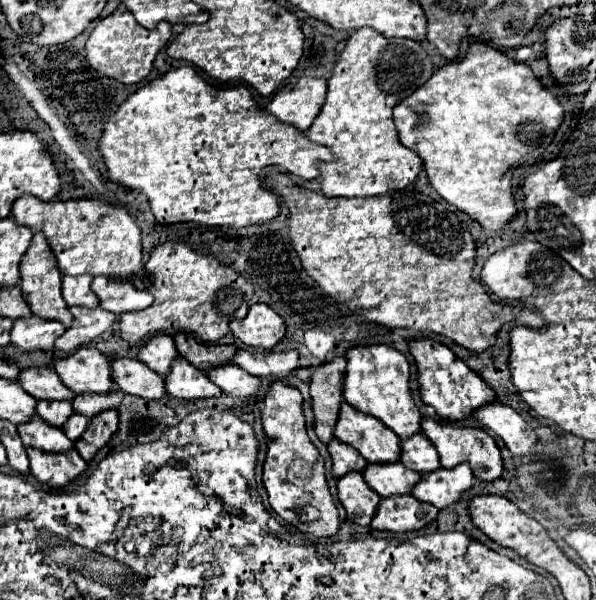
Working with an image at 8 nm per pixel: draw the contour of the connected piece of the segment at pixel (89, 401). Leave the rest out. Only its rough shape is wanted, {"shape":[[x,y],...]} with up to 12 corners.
{"shape":[[123,391],[109,395],[77,395],[73,411],[85,417],[117,409]]}

